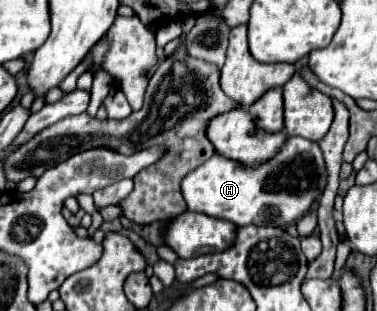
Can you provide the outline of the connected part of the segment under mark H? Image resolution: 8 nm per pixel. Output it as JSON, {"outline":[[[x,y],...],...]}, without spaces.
{"outline":[[[288,137],[284,149],[256,169],[244,167],[222,155],[212,155],[208,161],[192,169],[180,183],[184,201],[190,211],[198,211],[234,225],[276,225],[298,221],[316,201],[318,191],[326,187],[326,167],[318,143],[302,137]]]}

